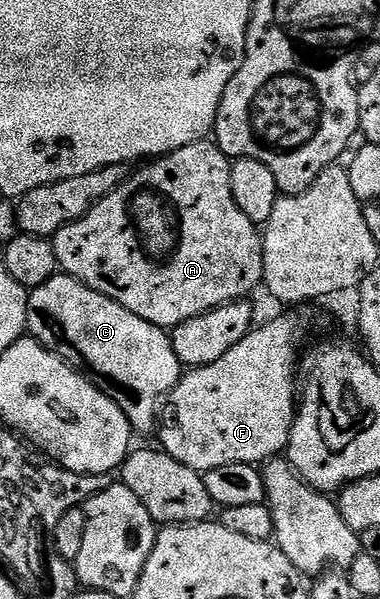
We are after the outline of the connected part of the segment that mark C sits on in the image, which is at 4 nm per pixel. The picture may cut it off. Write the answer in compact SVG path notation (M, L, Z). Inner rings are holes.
M64 273L53 275L43 285L29 291L25 326L28 334L38 343L48 344L49 339L56 337L57 331L65 335L66 341L73 346L74 353L81 355L82 361L89 366L88 374L103 394L114 399L119 409L123 409L127 421L137 433L152 429L153 422L157 419L157 402L160 399L162 402L168 396L183 374L179 357L175 357L173 340L166 328L151 325L151 321L143 321L143 317L131 313L131 309L123 309L123 305L111 301L111 297L83 285L78 279L72 279Z

